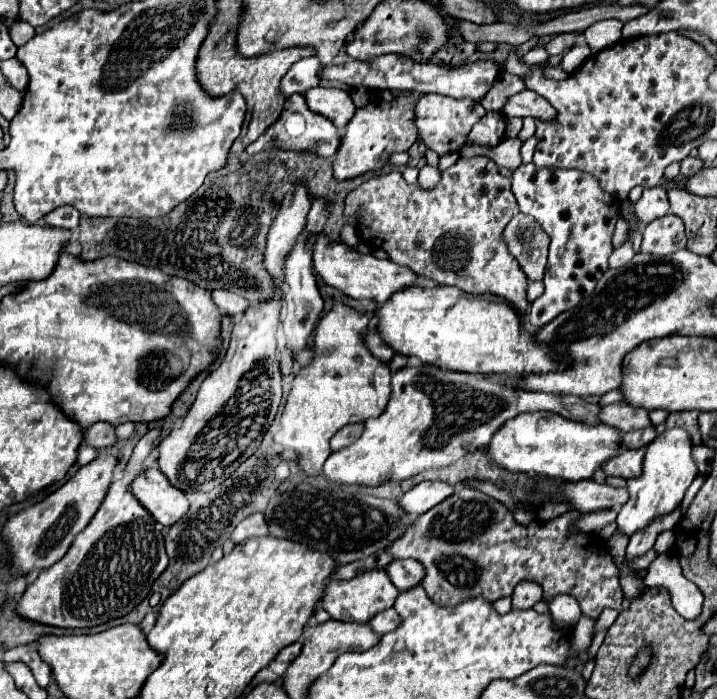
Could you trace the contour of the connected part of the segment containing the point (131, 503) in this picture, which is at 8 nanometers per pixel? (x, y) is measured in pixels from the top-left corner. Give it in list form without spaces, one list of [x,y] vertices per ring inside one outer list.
[[[155,428],[139,438],[123,470],[123,478],[111,484],[99,512],[87,528],[75,536],[67,554],[57,564],[41,570],[37,580],[23,592],[17,604],[21,616],[59,628],[93,628],[125,616],[139,600],[147,598],[153,582],[167,568],[169,556],[159,522],[139,504],[131,484],[147,470],[145,460],[151,456],[159,434],[161,428]]]

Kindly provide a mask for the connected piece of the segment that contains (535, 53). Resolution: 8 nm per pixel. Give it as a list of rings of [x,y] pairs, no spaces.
[[[533,48],[533,50],[529,50],[525,56],[521,56],[521,62],[527,64],[527,66],[535,66],[535,64],[545,62],[547,58],[549,58],[549,56],[547,56],[545,48]]]

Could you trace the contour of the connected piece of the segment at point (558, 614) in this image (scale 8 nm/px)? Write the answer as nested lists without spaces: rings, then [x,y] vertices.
[[[555,596],[551,602],[549,602],[549,610],[551,610],[551,616],[553,616],[553,622],[559,626],[559,628],[569,628],[569,626],[575,626],[577,620],[581,618],[581,608],[579,608],[579,602],[573,598],[573,596]]]

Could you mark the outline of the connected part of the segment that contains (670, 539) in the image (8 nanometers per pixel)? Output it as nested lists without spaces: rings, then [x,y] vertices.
[[[665,530],[665,532],[661,532],[661,534],[657,536],[657,542],[655,542],[653,548],[655,548],[659,554],[663,554],[663,552],[669,552],[669,550],[671,550],[673,542],[675,542],[675,532],[673,532],[673,530]]]

